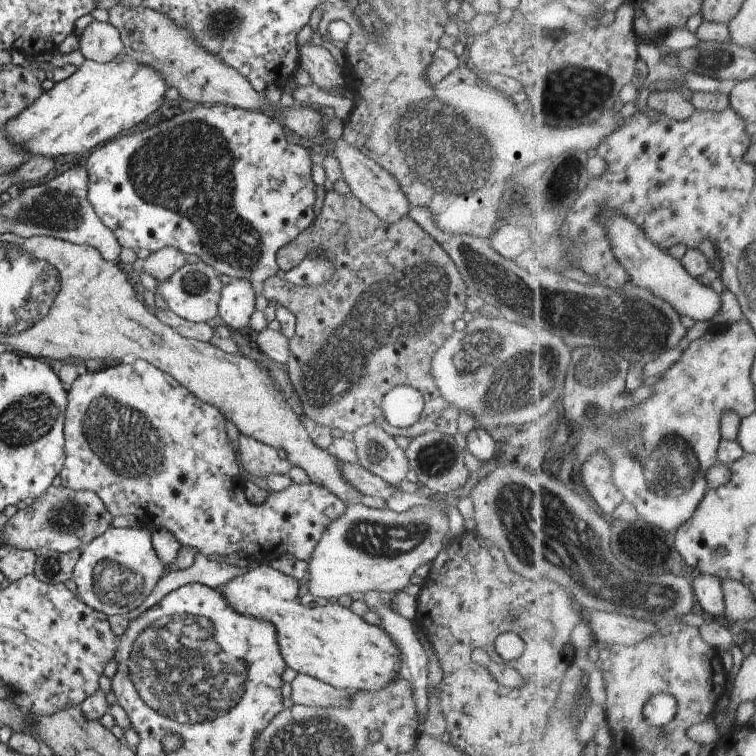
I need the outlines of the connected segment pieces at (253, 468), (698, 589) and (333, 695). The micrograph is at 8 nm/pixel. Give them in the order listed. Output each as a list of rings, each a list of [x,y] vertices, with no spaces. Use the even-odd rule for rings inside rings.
[[[239,433],[237,436],[237,448],[241,466],[247,474],[266,478],[269,474],[287,474],[290,464],[287,458],[277,457],[276,448],[271,448],[254,438]]]
[[[700,574],[693,580],[696,600],[706,618],[725,618],[726,602],[723,579],[713,575]]]
[[[302,673],[295,674],[289,686],[290,700],[295,705],[311,707],[347,705],[351,694],[349,691],[334,688]]]

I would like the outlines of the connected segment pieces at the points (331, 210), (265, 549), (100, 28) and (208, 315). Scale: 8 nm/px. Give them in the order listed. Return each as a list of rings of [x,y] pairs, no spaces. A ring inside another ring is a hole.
[[[335,190],[325,193],[323,207],[321,208],[319,217],[323,218],[323,220],[327,220],[327,224],[331,224],[333,236],[343,238],[343,242],[347,244],[347,246],[345,246],[347,250],[328,252],[329,256],[337,256],[335,268],[341,268],[341,272],[337,274],[337,278],[332,278],[331,276],[330,280],[322,286],[299,287],[289,284],[287,280],[280,280],[274,275],[267,278],[261,286],[258,287],[258,291],[260,291],[262,296],[267,299],[270,306],[283,306],[293,314],[294,336],[288,340],[289,358],[287,358],[286,362],[286,371],[292,382],[295,396],[297,396],[301,403],[304,422],[308,426],[317,425],[326,426],[327,428],[337,428],[348,436],[350,436],[354,430],[357,430],[357,428],[373,422],[379,424],[379,426],[381,426],[381,428],[389,435],[400,433],[410,439],[427,431],[437,431],[451,437],[455,436],[459,410],[457,410],[455,405],[445,401],[441,394],[439,394],[439,390],[437,390],[437,386],[435,386],[435,382],[433,382],[433,376],[431,376],[431,356],[433,356],[436,348],[439,348],[439,345],[443,344],[445,339],[453,334],[453,323],[457,322],[457,319],[459,319],[466,310],[466,306],[463,304],[466,298],[466,286],[465,282],[462,282],[462,279],[458,274],[457,266],[453,265],[449,256],[439,247],[437,242],[434,242],[413,220],[411,220],[411,218],[408,218],[405,215],[395,223],[383,224],[383,228],[375,228],[375,226],[379,226],[379,220],[377,220],[377,224],[375,224],[373,214],[363,206],[363,204],[359,204],[357,198],[354,198],[350,193],[345,194],[345,196],[340,196]],[[353,222],[355,222],[355,226],[359,228],[359,234],[367,238],[371,250],[349,250],[349,240],[351,240],[351,238],[347,238],[347,236],[351,236]],[[397,386],[408,386],[409,388],[413,388],[413,390],[417,390],[417,392],[421,394],[421,398],[423,398],[423,408],[421,414],[419,414],[419,418],[417,418],[411,426],[407,426],[407,428],[404,428],[403,430],[398,430],[397,428],[389,426],[389,424],[385,422],[385,418],[383,418],[383,412],[381,412],[381,400],[383,400],[383,396],[385,396],[389,390],[397,388]]]
[[[130,359],[99,372],[83,372],[66,392],[60,486],[93,492],[112,517],[131,514],[151,530],[167,530],[179,545],[191,546],[205,556],[217,554],[223,559],[242,551],[258,562],[270,562],[284,554],[307,561],[325,526],[343,513],[343,502],[313,483],[292,482],[284,490],[269,493],[262,504],[248,504],[219,410],[195,398],[172,376],[145,360]]]
[[[92,21],[79,36],[79,52],[84,59],[107,63],[122,55],[123,46],[115,27],[108,22]]]
[[[202,261],[197,264],[185,264],[167,279],[157,281],[155,292],[163,300],[163,307],[183,321],[193,323],[213,323],[217,321],[218,301],[221,284],[217,272]]]

